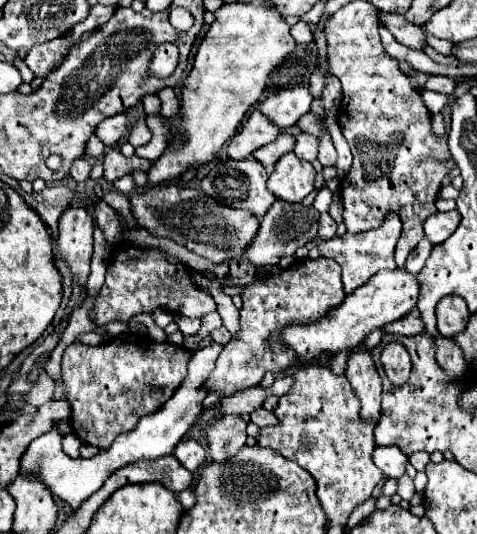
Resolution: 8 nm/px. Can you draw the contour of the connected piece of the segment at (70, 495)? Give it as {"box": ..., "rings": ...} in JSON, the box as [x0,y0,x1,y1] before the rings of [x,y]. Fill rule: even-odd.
{"box":[21,344,223,510],"rings":[[[213,344],[209,348],[193,352],[193,356],[189,360],[189,374],[181,382],[177,392],[169,398],[169,402],[165,402],[165,406],[161,406],[161,410],[141,418],[141,422],[137,424],[137,430],[133,430],[129,434],[121,434],[121,438],[117,438],[117,442],[113,442],[113,446],[109,450],[103,450],[99,456],[89,458],[89,460],[87,458],[75,458],[73,460],[61,450],[59,432],[51,430],[49,434],[43,434],[35,442],[31,442],[29,450],[25,452],[25,458],[21,458],[21,472],[33,470],[33,472],[41,474],[41,480],[49,486],[49,490],[55,496],[65,500],[73,510],[79,510],[81,502],[87,500],[95,490],[99,490],[103,486],[103,482],[117,468],[133,464],[141,458],[155,460],[155,458],[161,458],[165,454],[173,454],[179,440],[185,438],[185,434],[191,430],[191,426],[195,424],[195,420],[203,412],[203,400],[209,394],[205,388],[205,380],[207,380],[209,372],[213,370],[215,360],[217,360],[221,350],[223,350],[221,344]]]}

